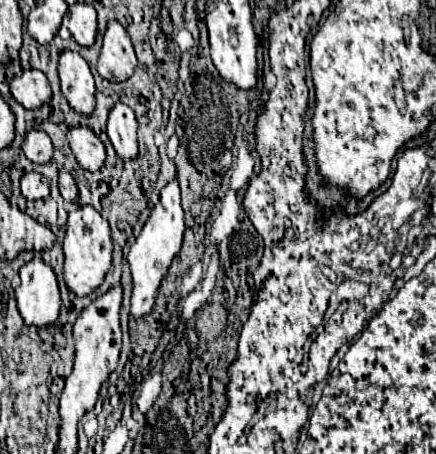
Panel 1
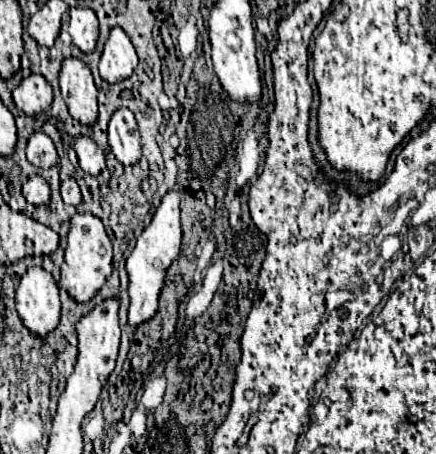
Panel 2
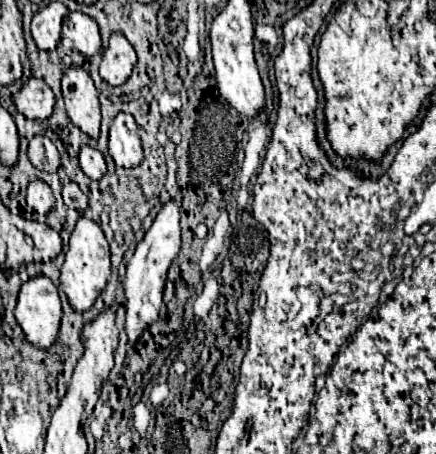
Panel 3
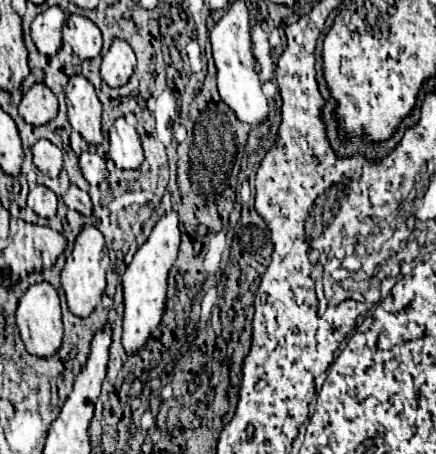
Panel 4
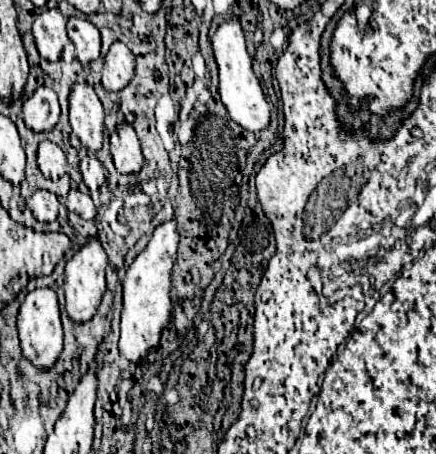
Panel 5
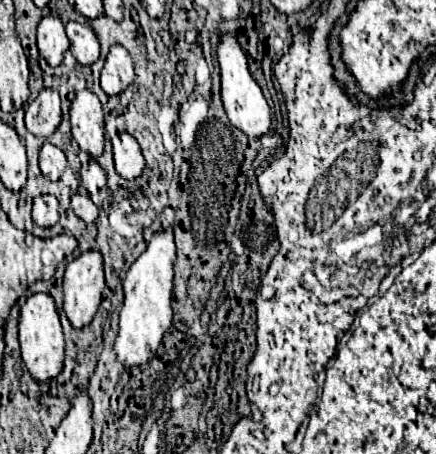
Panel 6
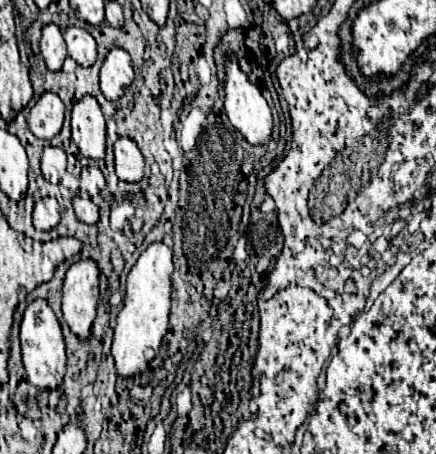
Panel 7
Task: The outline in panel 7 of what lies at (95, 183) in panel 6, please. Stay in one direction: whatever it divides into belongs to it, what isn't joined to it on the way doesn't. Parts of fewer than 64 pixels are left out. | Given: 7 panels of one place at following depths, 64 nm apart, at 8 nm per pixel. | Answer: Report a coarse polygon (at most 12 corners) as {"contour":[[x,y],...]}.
{"contour":[[92,162],[82,168],[80,194],[96,196],[106,186],[104,174]]}

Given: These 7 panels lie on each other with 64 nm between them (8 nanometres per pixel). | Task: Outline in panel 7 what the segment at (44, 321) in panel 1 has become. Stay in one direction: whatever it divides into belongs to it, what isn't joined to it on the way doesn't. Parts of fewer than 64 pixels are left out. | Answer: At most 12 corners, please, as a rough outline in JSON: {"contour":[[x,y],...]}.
{"contour":[[34,300],[20,324],[32,386],[52,390],[66,374],[60,322]]}

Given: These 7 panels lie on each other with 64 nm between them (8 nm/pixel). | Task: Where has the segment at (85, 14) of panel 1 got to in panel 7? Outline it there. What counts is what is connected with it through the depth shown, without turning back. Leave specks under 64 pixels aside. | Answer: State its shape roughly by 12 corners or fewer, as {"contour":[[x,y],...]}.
{"contour":[[84,28],[64,32],[70,58],[88,68],[96,62],[96,40]]}

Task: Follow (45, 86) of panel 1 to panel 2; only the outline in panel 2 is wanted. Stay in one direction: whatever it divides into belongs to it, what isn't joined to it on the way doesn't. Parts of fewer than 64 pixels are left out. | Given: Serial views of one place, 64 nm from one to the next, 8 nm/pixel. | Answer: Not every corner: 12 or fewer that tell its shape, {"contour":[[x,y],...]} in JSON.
{"contour":[[30,74],[12,92],[26,116],[52,104],[52,86]]}

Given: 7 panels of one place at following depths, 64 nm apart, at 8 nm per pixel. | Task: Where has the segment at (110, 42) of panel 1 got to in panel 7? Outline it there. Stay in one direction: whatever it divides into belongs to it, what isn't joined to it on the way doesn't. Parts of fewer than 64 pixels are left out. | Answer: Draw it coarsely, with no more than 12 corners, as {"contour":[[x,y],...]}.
{"contour":[[112,48],[100,70],[106,100],[118,100],[134,80],[132,58]]}

